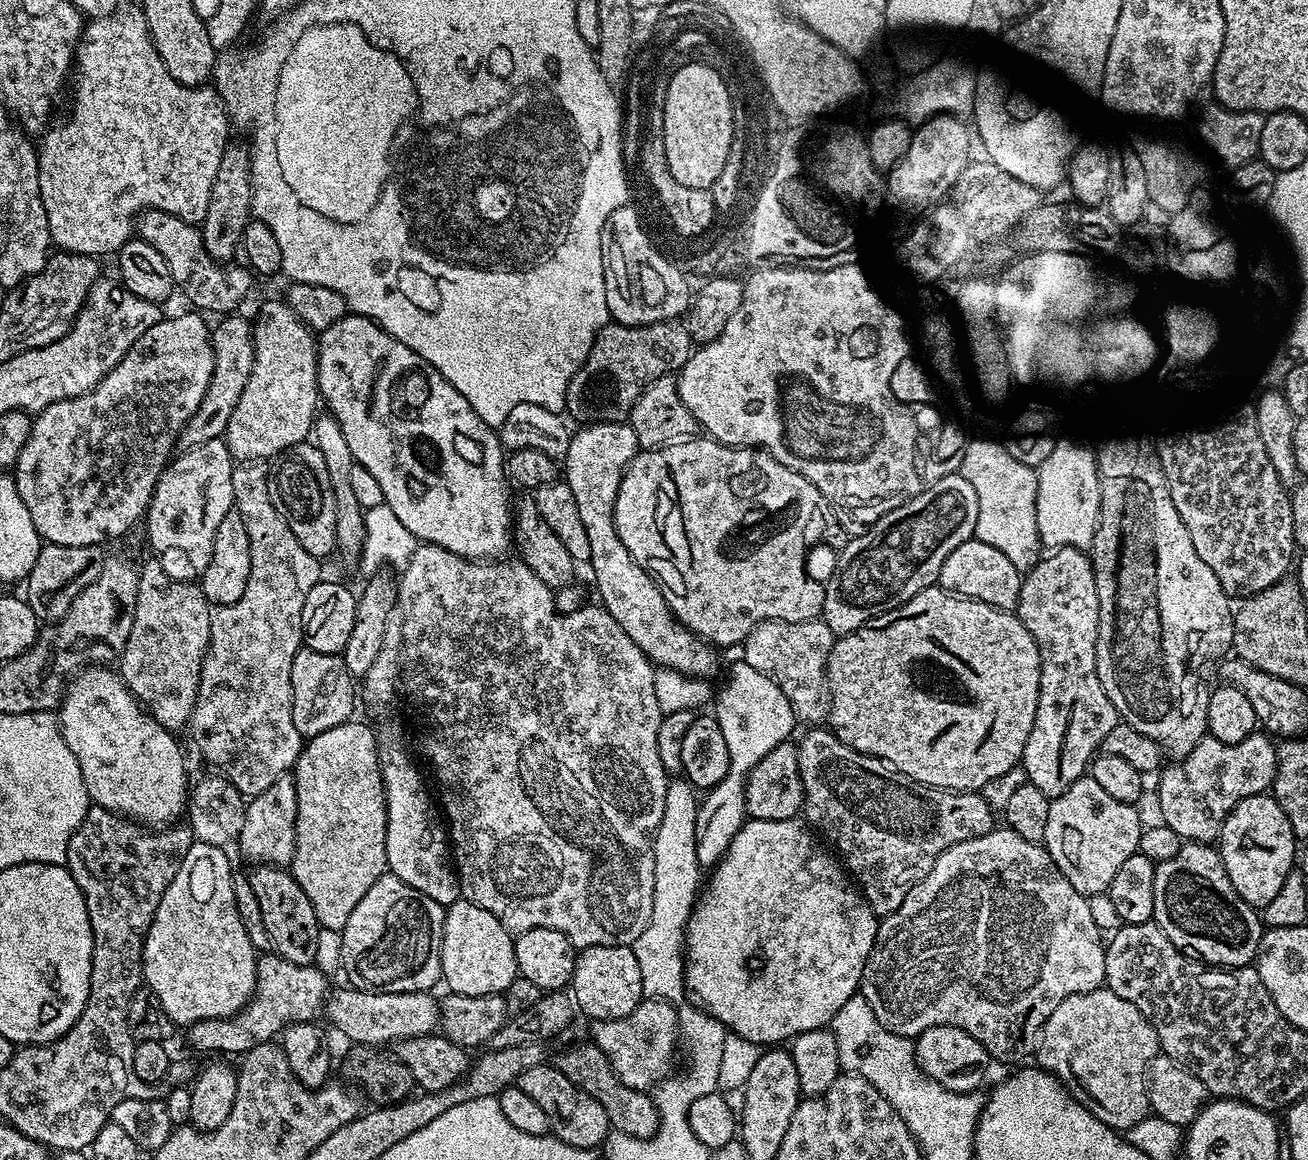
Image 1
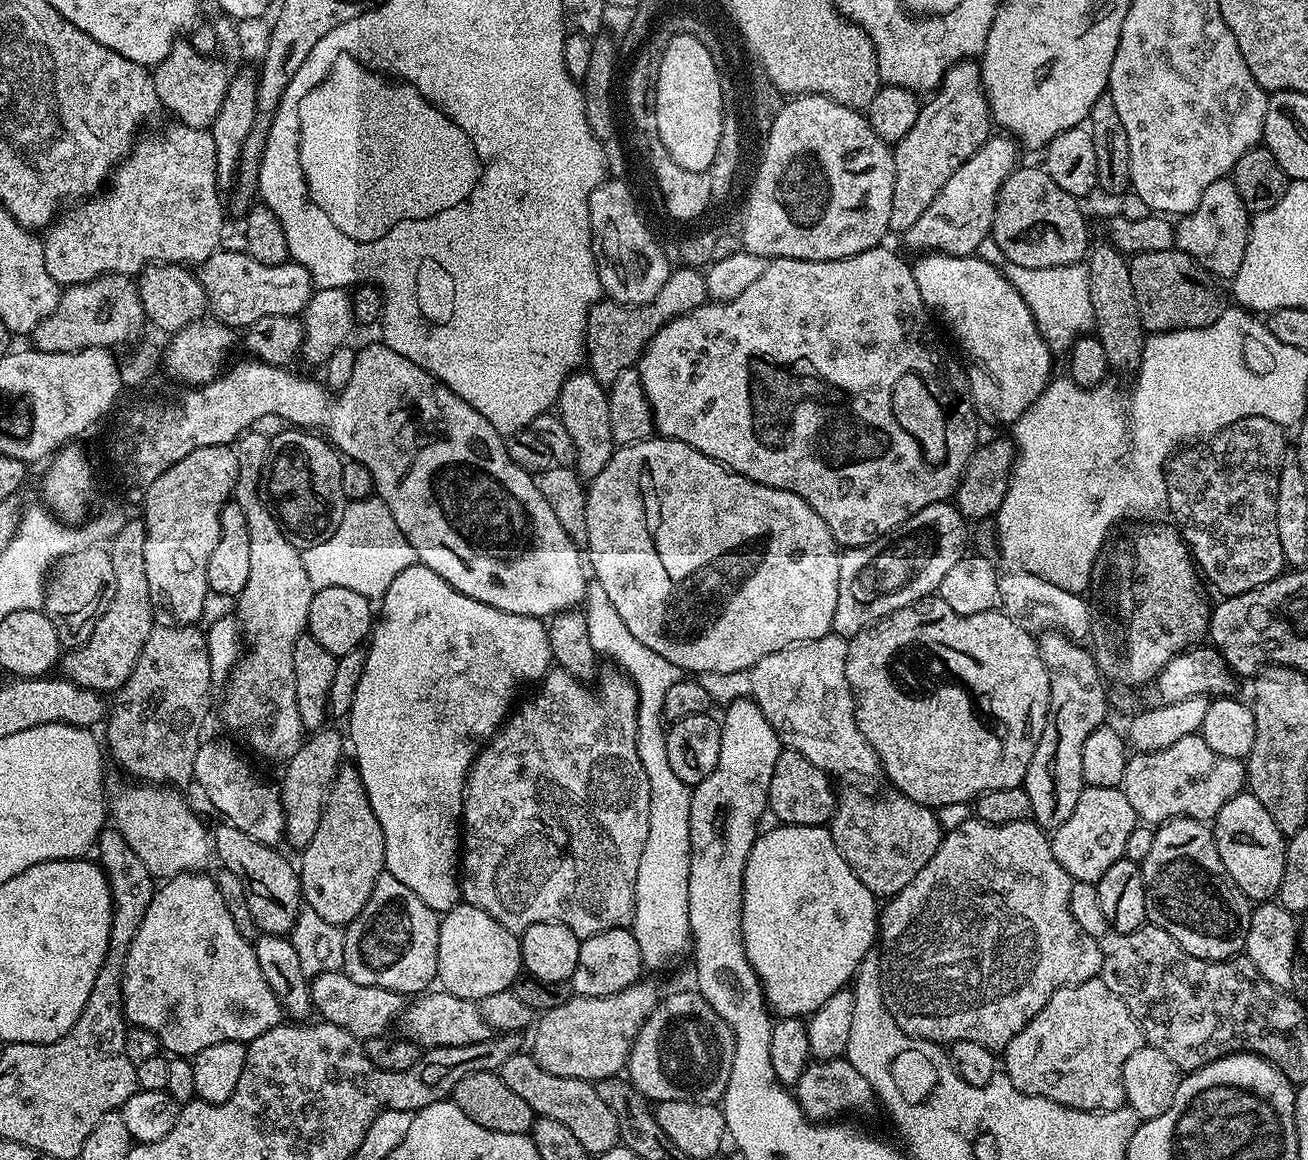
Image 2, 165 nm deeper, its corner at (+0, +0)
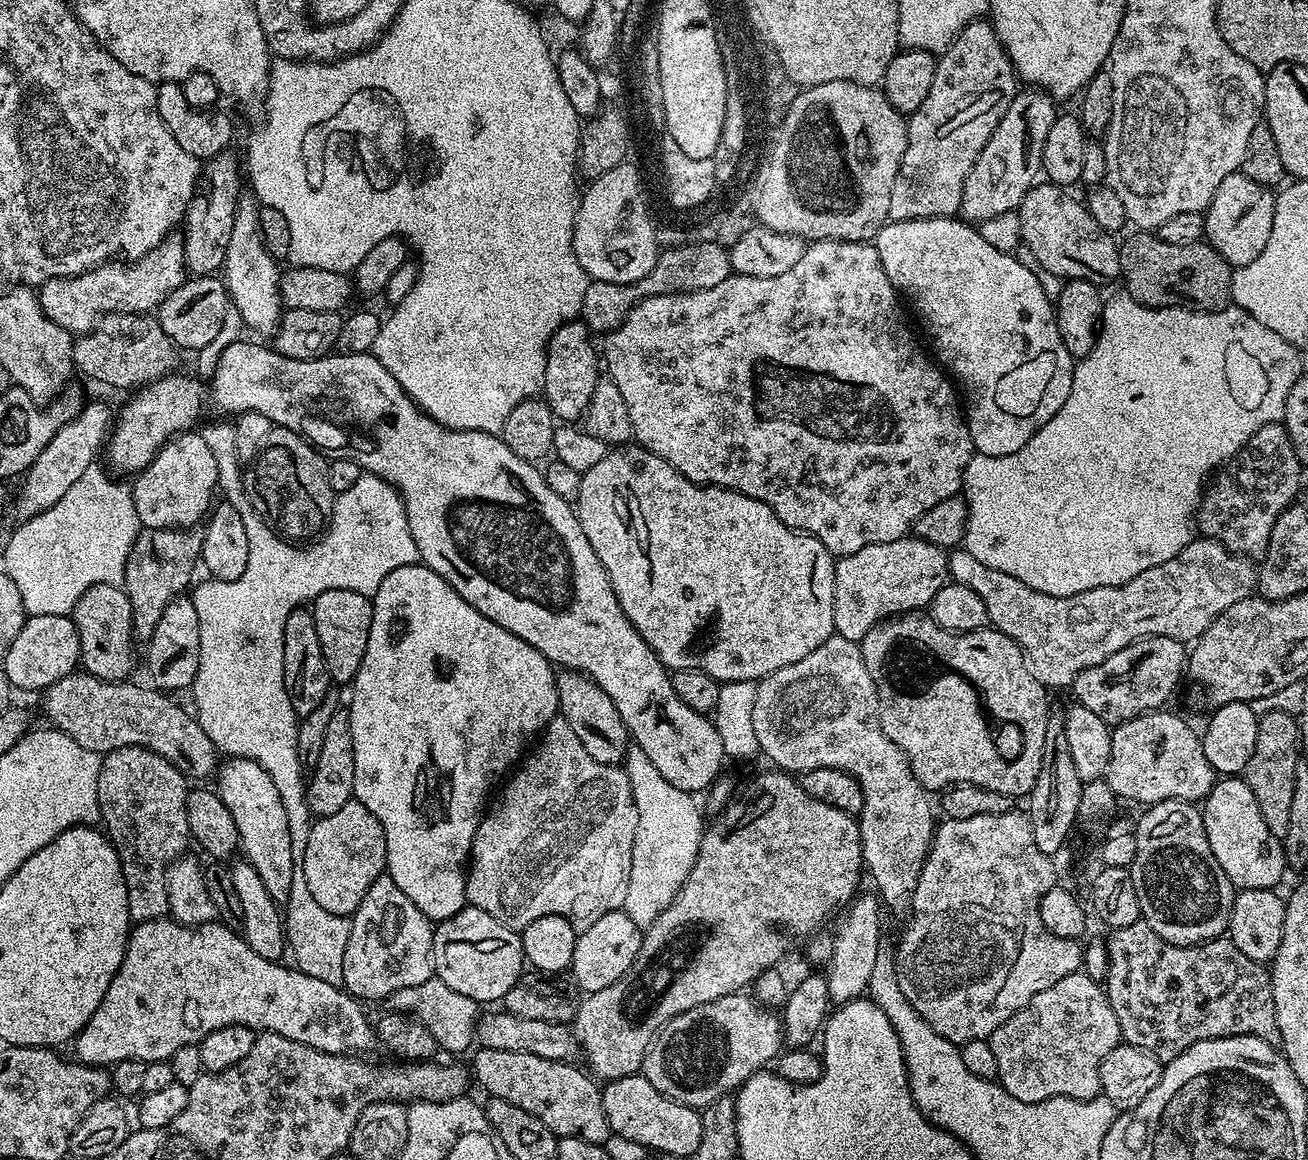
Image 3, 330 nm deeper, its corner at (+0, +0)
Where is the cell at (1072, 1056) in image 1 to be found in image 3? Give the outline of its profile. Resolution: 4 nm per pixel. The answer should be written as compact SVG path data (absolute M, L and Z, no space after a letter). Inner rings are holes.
M1081 970L1074 974L1066 974L1042 990L1042 994L1034 994L1018 1014L1006 1018L998 1030L994 1030L987 1039L990 1050L994 1050L994 1058L998 1061L996 1080L1018 1102L1042 1102L1055 1096L1065 1096L1075 1100L1092 1100L1101 1095L1099 1067L1102 1060L1115 1047L1121 1045L1118 1014L1108 1001L1107 991L1101 981L1090 978Z

